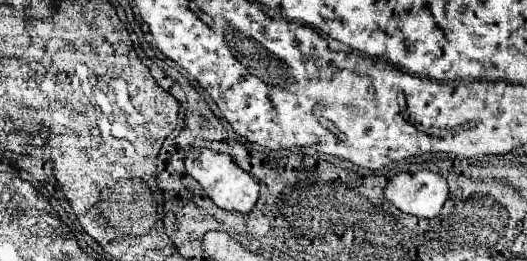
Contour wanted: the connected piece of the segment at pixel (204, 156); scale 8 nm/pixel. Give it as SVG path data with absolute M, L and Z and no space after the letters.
M195 148L189 152L185 158L185 168L187 172L203 186L207 196L225 210L235 210L235 212L249 212L257 198L259 198L259 182L245 170L241 170L233 156L227 152L215 152L209 148Z

